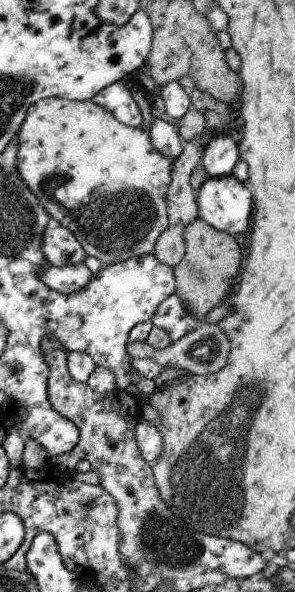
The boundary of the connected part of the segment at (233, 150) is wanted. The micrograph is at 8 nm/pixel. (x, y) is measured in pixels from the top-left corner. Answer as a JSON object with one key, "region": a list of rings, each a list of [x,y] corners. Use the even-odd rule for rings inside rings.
{"region":[[[228,133],[210,135],[206,142],[201,163],[210,177],[231,175],[233,167],[240,158],[238,143]]]}

